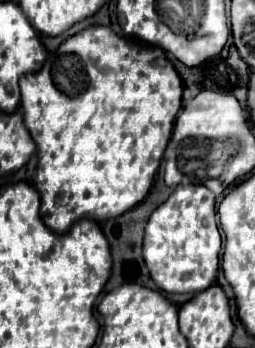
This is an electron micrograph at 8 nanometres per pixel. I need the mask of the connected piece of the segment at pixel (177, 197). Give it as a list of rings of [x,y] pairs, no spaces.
[[[179,185],[171,193],[171,197],[151,213],[147,221],[145,241],[143,241],[143,261],[149,269],[151,279],[161,291],[199,293],[211,287],[215,283],[219,269],[219,249],[221,249],[221,235],[215,221],[215,195],[205,185]]]

